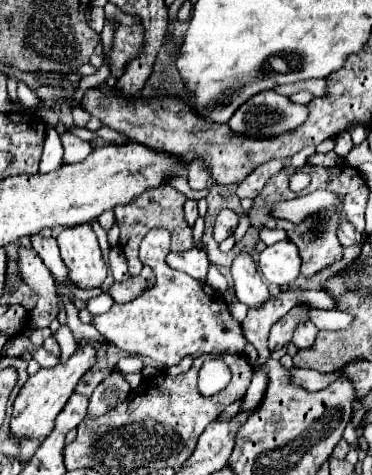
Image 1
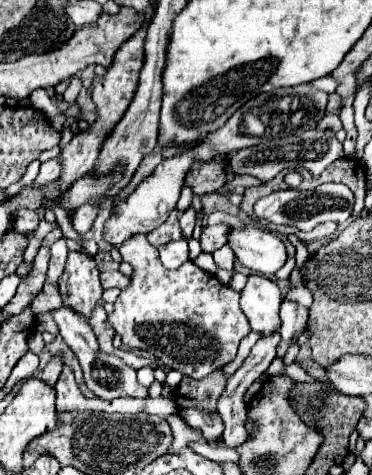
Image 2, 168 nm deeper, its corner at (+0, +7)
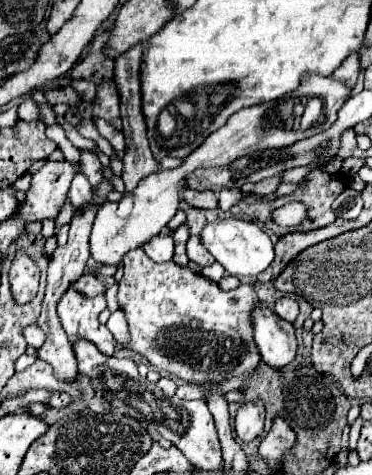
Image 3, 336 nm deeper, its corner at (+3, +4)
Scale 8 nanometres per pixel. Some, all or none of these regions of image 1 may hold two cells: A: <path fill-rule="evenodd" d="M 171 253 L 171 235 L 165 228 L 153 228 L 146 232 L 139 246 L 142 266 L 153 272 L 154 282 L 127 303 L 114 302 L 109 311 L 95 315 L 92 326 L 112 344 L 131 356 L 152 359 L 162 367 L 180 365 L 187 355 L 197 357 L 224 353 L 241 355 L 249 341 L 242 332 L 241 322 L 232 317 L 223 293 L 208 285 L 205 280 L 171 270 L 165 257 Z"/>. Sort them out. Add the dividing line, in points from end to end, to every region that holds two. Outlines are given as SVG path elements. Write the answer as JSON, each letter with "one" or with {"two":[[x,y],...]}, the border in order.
{"A":"one"}

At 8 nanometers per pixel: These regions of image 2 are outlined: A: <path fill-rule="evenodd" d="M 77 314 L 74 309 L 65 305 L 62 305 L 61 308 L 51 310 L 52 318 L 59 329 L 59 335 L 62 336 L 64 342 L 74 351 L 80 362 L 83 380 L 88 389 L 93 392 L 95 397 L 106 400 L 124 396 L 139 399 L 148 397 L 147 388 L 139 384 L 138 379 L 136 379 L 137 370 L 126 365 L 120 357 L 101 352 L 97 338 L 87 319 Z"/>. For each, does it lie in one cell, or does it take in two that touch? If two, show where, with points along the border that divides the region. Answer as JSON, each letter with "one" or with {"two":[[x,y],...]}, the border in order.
{"A":"one"}

